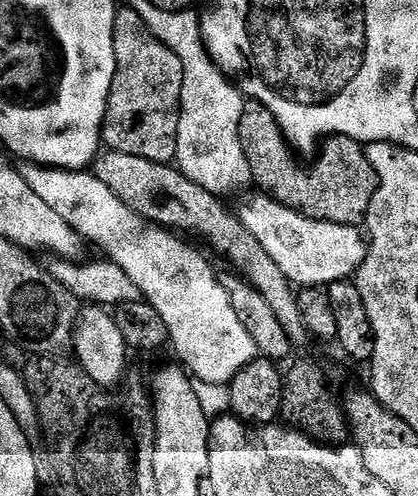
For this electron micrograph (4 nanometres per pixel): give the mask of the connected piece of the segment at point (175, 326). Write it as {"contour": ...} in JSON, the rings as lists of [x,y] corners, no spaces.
{"contour":[[[27,164],[22,167],[23,179],[69,224],[69,228],[76,230],[83,239],[104,250],[110,261],[116,262],[125,272],[129,272],[129,280],[137,284],[140,295],[161,314],[162,320],[168,326],[170,345],[175,345],[179,353],[178,361],[196,379],[208,381],[209,384],[228,385],[235,379],[237,372],[254,362],[257,351],[253,344],[253,336],[245,332],[245,324],[237,320],[237,312],[233,312],[233,304],[229,304],[229,292],[225,292],[219,283],[217,270],[207,263],[203,254],[198,254],[191,246],[182,242],[182,237],[176,236],[170,229],[156,226],[141,217],[133,208],[126,206],[101,180],[95,178],[94,173],[81,170],[54,170],[51,166],[36,166]]]}

